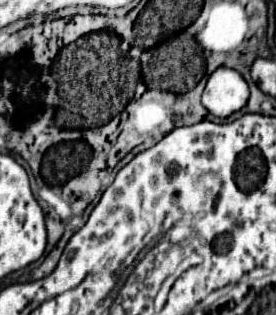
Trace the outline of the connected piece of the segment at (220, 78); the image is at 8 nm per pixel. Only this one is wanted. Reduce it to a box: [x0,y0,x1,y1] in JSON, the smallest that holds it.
[203,66,249,118]

